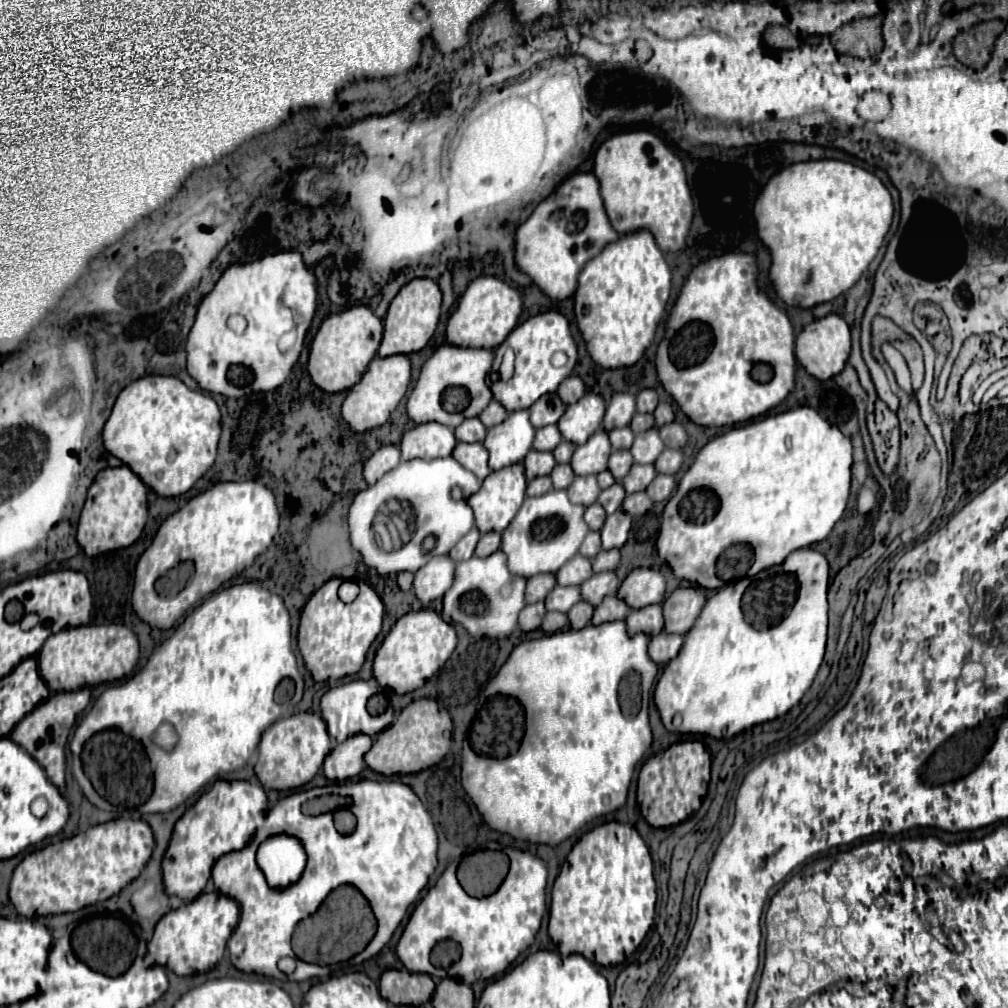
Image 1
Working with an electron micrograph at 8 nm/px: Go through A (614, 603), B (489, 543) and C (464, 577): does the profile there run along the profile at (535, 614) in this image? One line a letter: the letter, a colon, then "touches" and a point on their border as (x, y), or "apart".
A: apart
B: apart
C: touches (518, 616)

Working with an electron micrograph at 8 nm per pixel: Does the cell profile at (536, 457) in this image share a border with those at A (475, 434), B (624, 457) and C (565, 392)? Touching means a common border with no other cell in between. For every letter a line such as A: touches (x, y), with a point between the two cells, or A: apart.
A: apart
B: apart
C: apart

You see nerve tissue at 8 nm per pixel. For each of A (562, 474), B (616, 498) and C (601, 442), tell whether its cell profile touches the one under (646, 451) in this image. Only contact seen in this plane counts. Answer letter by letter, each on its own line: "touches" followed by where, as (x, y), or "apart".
A: apart
B: apart
C: apart

